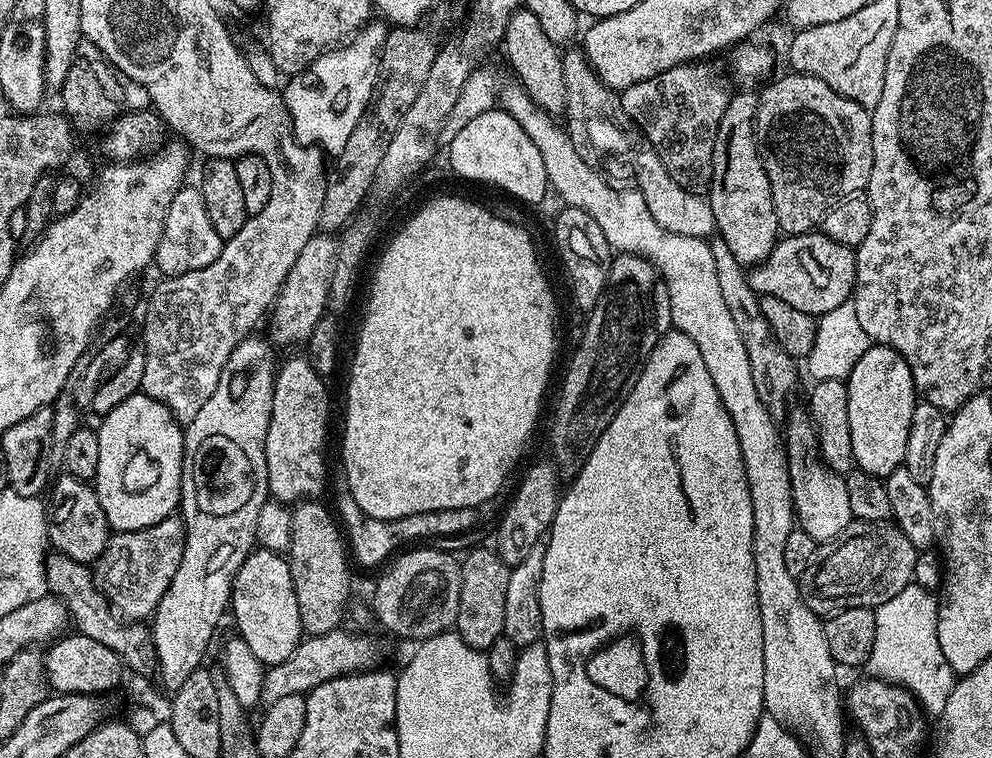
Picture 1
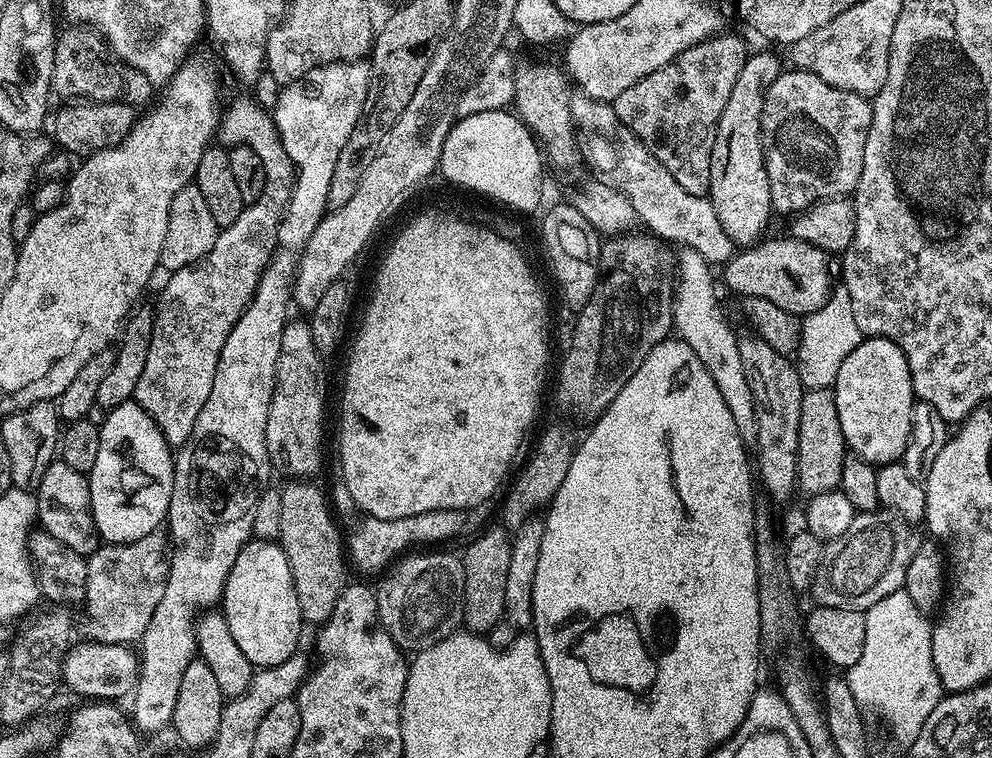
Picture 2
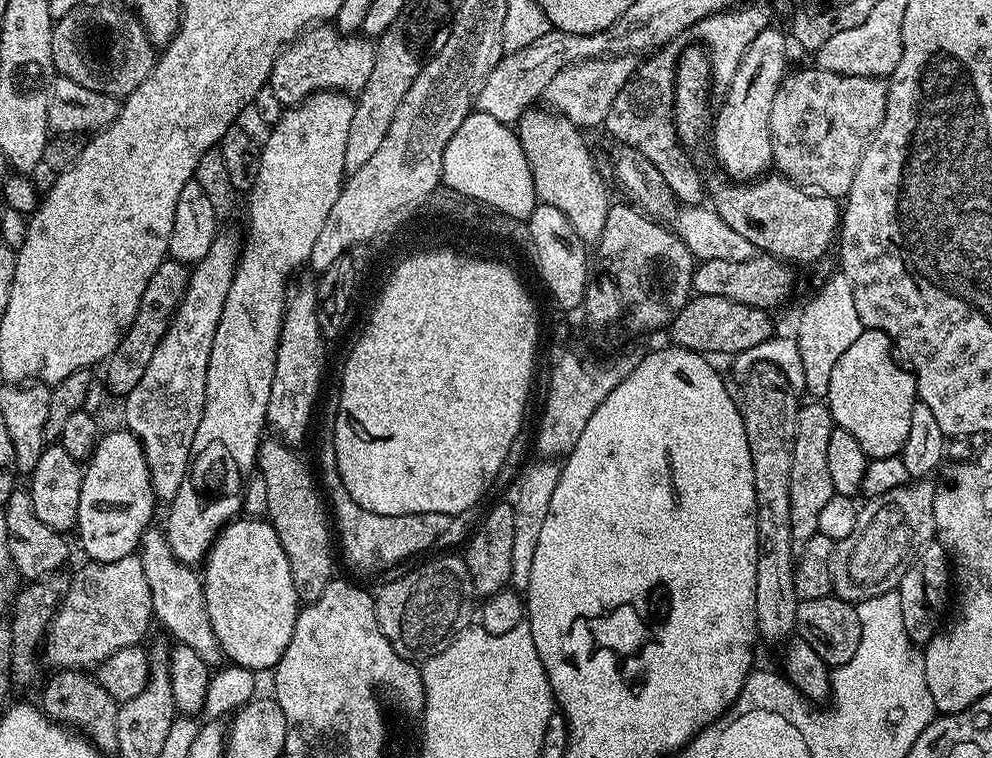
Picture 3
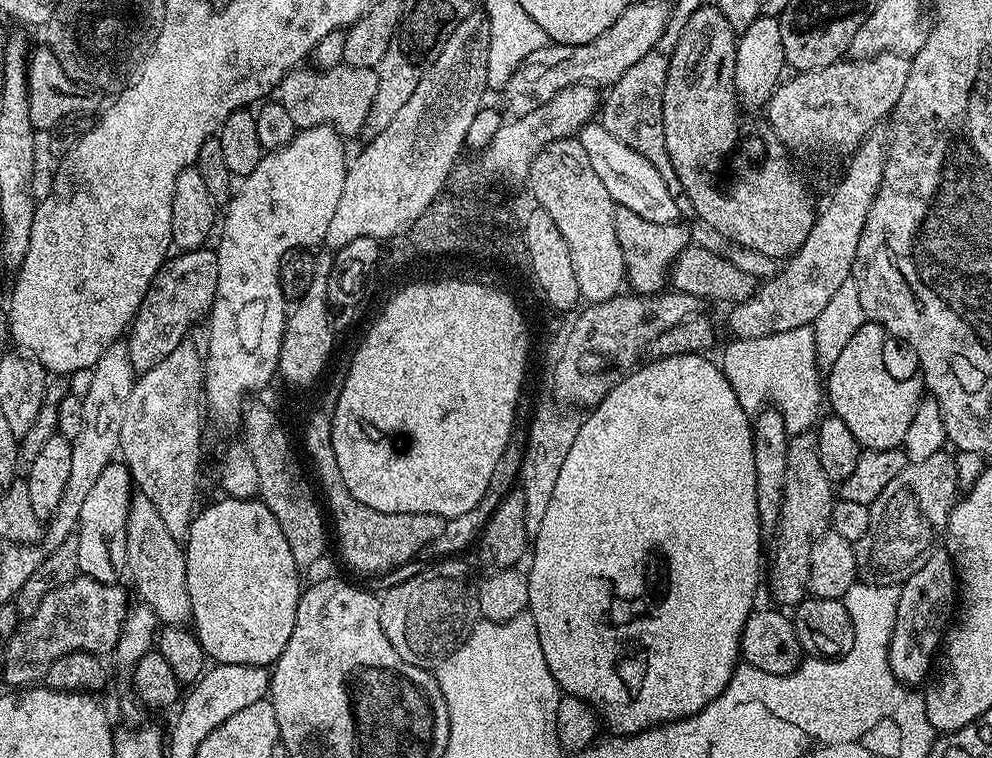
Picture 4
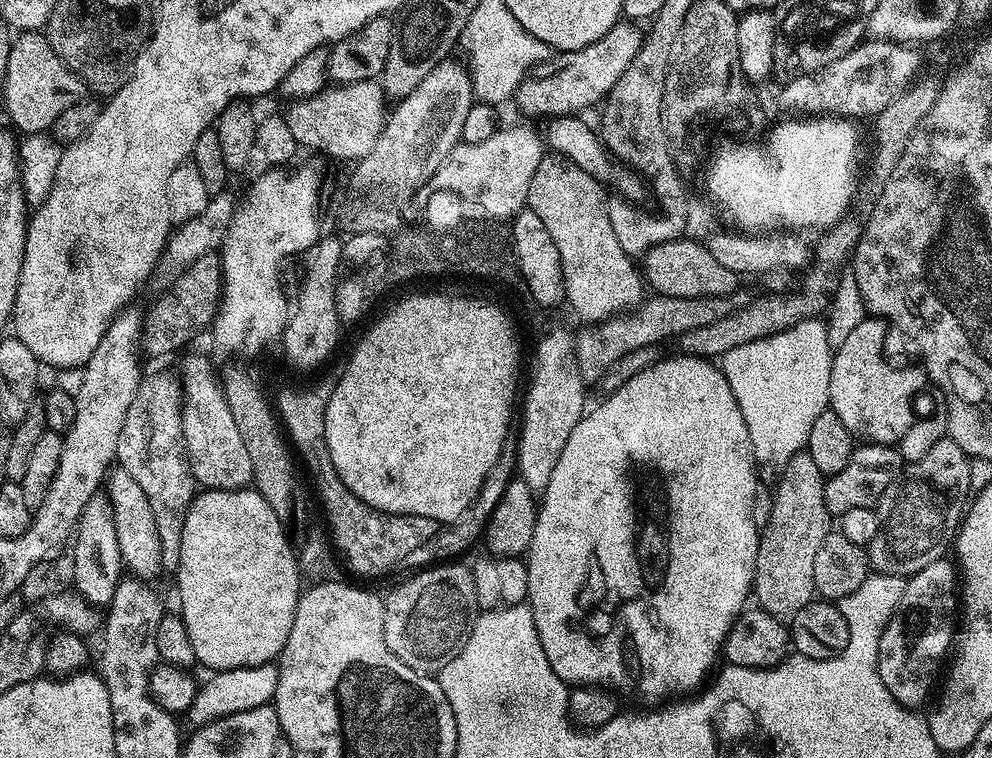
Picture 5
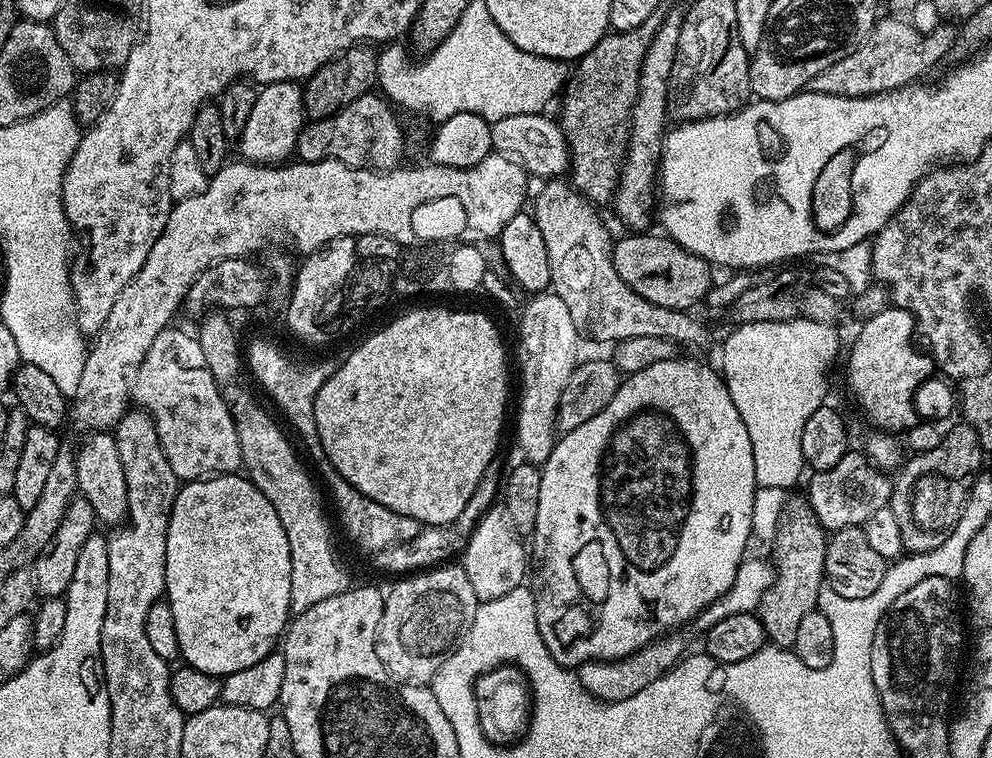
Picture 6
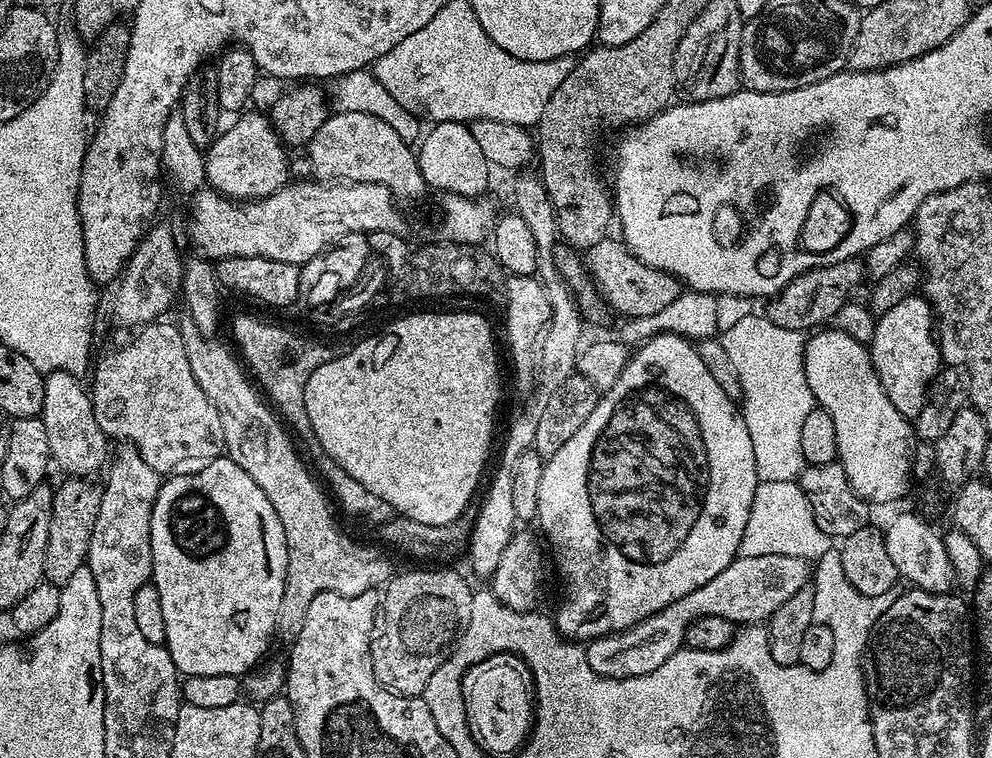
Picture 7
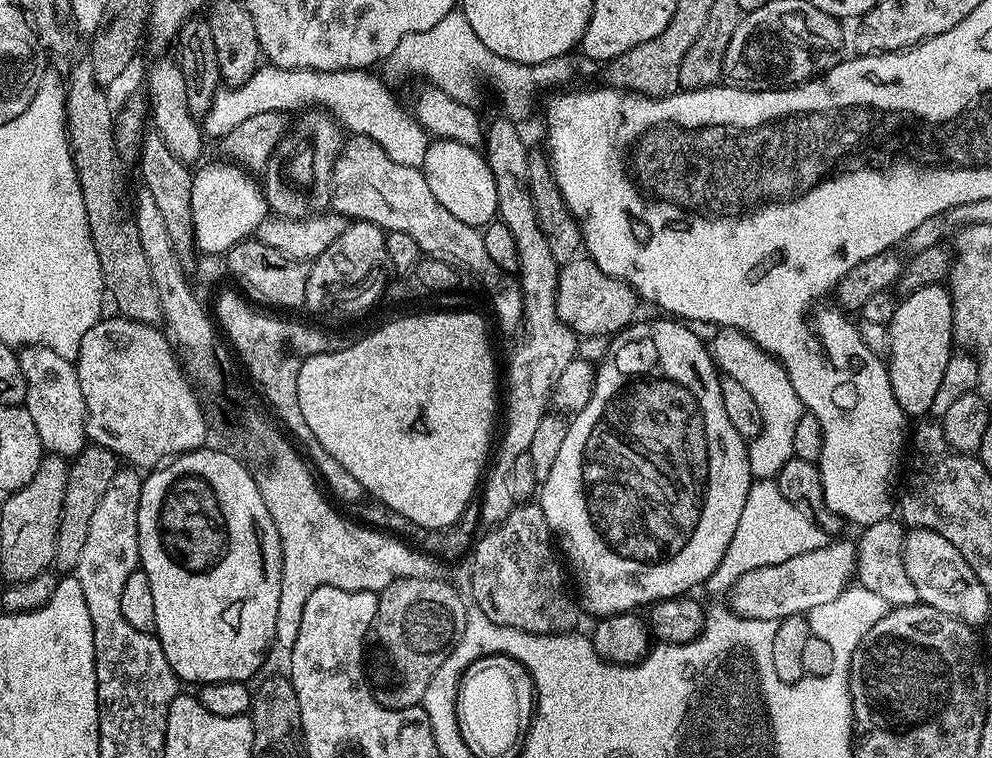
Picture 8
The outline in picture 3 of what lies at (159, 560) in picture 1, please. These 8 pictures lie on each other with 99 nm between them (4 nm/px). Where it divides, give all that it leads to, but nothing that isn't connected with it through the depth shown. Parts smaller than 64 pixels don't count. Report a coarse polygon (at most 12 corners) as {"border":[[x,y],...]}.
{"border":[[139,555],[88,562],[42,652],[98,666],[154,620]]}

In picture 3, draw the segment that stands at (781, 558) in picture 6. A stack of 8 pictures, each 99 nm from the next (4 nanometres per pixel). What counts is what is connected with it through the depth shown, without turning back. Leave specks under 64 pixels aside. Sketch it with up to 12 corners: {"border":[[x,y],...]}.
{"border":[[824,402],[796,416],[790,462],[793,545],[817,535],[834,495]]}

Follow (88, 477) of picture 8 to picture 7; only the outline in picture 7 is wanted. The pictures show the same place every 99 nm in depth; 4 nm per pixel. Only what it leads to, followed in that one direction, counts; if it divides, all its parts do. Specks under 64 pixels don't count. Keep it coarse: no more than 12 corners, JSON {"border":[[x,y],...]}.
{"border":[[55,485],[44,580],[62,586],[85,567],[102,488]]}

